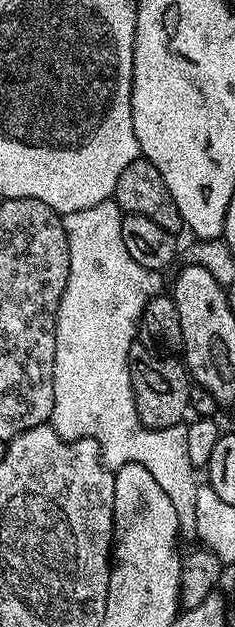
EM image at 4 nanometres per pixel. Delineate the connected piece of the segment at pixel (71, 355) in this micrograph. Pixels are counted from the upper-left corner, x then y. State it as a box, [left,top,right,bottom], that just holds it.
[49,200,199,542]

